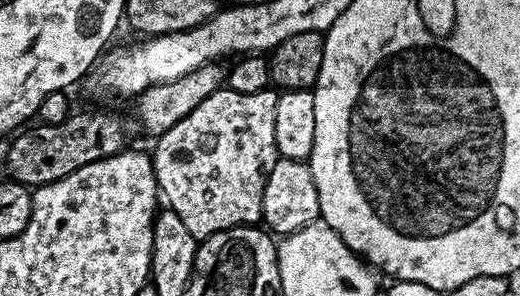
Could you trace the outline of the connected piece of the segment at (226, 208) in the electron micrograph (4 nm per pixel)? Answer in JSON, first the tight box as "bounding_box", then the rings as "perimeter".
{"bounding_box":[157,89,280,240],"perimeter":[[[229,89],[214,91],[188,117],[176,121],[172,129],[157,136],[162,151],[170,151],[163,163],[157,164],[158,189],[168,202],[169,210],[184,221],[188,233],[196,240],[204,240],[233,227],[248,227],[262,223],[264,185],[266,175],[280,158],[276,149],[276,101],[279,92],[267,89],[260,93],[236,93]]]}

